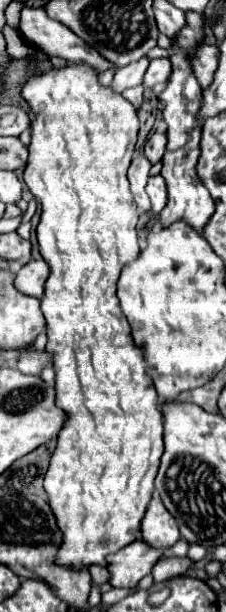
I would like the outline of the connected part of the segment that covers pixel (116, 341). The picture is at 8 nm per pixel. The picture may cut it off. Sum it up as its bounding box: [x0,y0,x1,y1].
[23,65,163,571]

